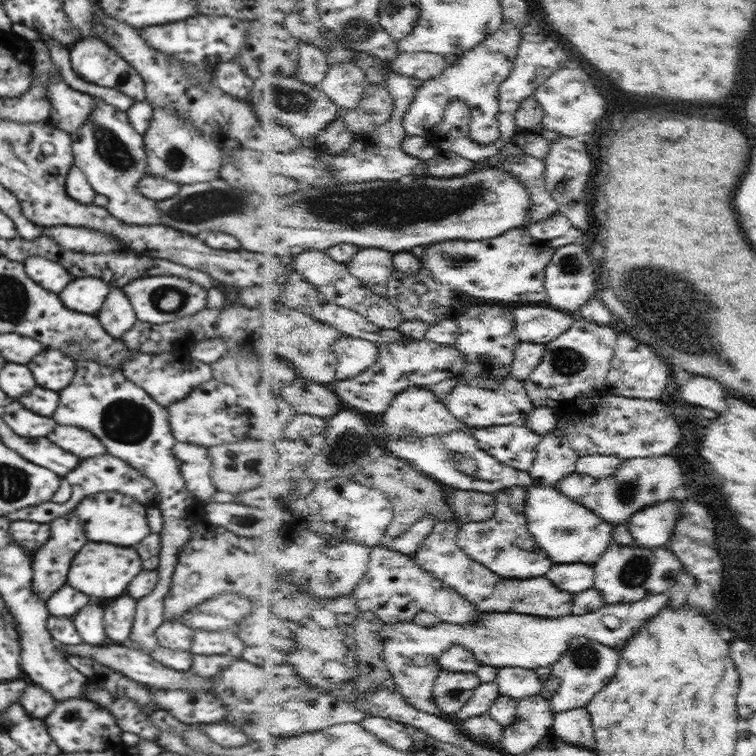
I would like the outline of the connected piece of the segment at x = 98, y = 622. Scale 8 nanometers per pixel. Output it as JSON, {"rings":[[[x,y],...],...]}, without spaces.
{"rings":[[[86,604],[82,612],[78,612],[72,619],[76,631],[79,632],[83,643],[90,645],[110,644],[105,634],[104,621],[100,604]]]}

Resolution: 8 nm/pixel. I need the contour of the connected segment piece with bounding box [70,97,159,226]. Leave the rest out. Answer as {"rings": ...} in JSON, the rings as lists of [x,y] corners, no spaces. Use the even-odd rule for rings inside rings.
{"rings":[[[94,98],[95,108],[91,116],[72,136],[73,164],[86,173],[90,186],[107,197],[106,210],[125,224],[138,226],[158,225],[158,201],[144,197],[136,186],[148,176],[148,156],[143,135],[129,122],[127,112],[117,110],[104,100]]]}

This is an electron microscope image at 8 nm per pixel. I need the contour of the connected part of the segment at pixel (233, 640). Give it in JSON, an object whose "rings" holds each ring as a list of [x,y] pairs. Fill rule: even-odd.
{"rings":[[[195,630],[193,632],[191,652],[194,655],[222,654],[239,658],[244,648],[242,640],[229,630],[222,632]]]}

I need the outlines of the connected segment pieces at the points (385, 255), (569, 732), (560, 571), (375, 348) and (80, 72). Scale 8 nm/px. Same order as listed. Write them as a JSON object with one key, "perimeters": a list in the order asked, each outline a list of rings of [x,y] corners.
{"perimeters":[[[[365,247],[349,262],[349,267],[374,292],[388,295],[389,278],[397,269],[395,253],[383,248]]],[[[588,707],[557,712],[554,732],[568,742],[598,750],[597,731]]],[[[590,563],[580,564],[556,564],[554,570],[548,574],[558,586],[564,590],[570,590],[574,594],[591,590],[597,586],[596,568]]],[[[344,335],[334,350],[340,355],[337,381],[351,379],[368,370],[380,360],[382,348],[377,342],[365,338]]],[[[86,37],[76,41],[70,48],[70,62],[74,72],[82,80],[97,86],[118,89],[137,102],[145,100],[145,84],[138,71],[105,41],[100,41],[97,37]]]]}

